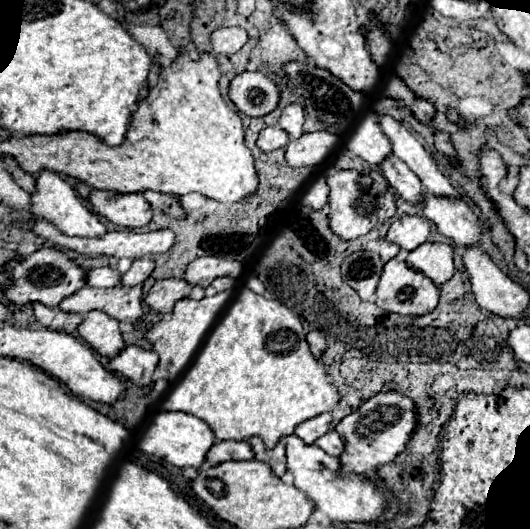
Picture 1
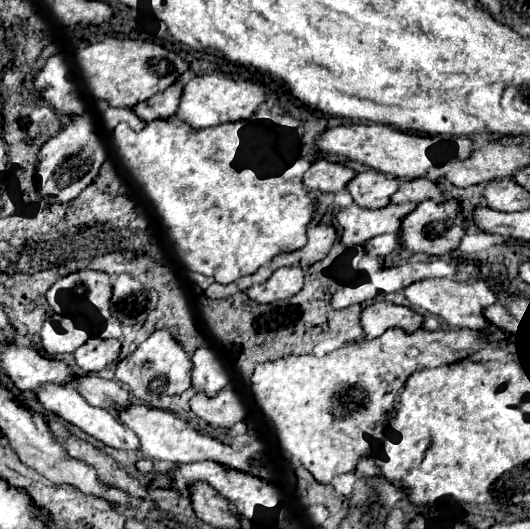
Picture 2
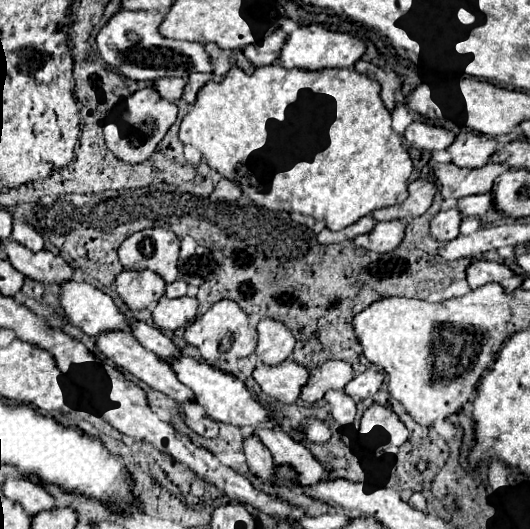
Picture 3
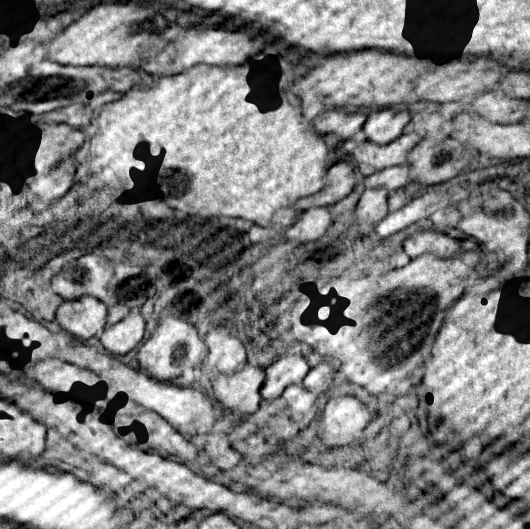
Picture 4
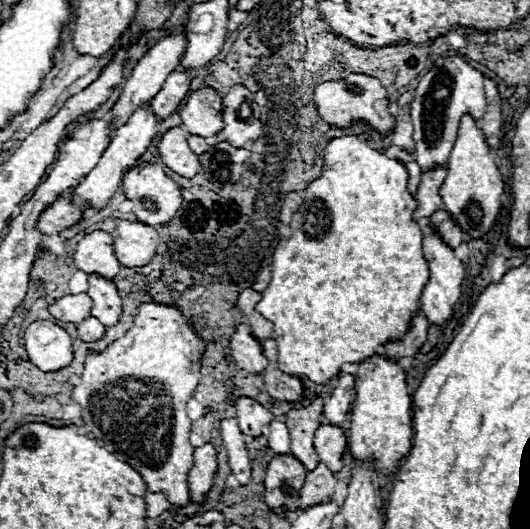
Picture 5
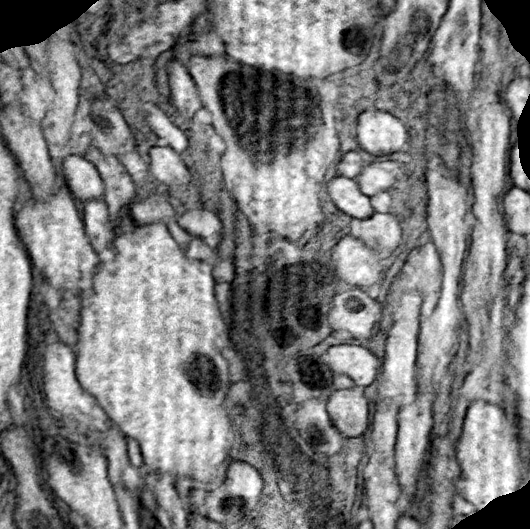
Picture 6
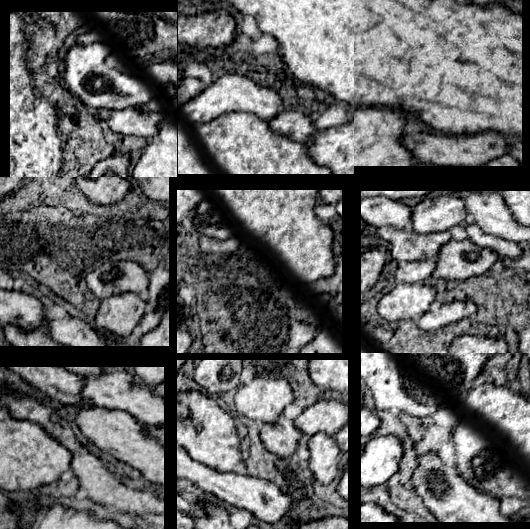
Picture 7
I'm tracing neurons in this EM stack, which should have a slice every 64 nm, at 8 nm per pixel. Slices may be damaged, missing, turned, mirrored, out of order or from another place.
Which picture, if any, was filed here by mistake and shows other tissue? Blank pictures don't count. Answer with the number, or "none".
none

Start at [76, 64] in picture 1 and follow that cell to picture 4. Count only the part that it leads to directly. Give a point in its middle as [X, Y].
[503, 362]

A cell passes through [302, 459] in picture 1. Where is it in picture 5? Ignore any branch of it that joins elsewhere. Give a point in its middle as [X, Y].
[451, 89]

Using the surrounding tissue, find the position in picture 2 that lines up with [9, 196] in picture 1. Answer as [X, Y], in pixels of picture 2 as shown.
[501, 289]

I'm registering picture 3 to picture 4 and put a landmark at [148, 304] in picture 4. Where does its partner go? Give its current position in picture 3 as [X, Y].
[205, 286]

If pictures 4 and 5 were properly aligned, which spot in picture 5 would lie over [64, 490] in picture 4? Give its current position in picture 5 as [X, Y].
[35, 63]

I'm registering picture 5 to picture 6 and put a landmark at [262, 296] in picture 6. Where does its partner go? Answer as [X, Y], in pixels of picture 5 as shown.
[227, 254]

